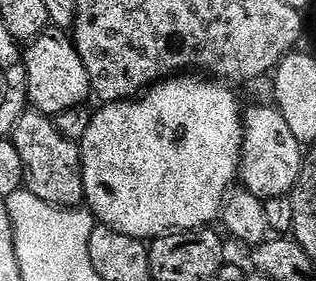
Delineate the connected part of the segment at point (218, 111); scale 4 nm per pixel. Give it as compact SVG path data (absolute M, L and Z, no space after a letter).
M171 76L166 80L160 81L158 84L152 85L146 93L139 96L144 96L144 98L139 98L136 102L127 102L131 100L115 100L119 102L105 107L104 110L98 111L96 109L91 115L89 132L85 132L81 143L83 193L86 205L97 211L98 221L102 225L110 226L112 230L122 234L130 234L132 238L142 239L144 236L147 236L143 234L162 236L168 232L182 232L184 230L210 227L212 225L211 221L214 218L216 221L220 217L225 205L225 199L228 197L227 189L231 186L231 180L234 179L236 181L240 175L244 119L242 109L241 107L239 108L234 94L227 87L203 78L183 79L179 77L183 76Z

